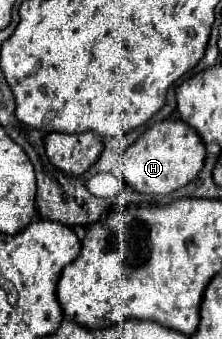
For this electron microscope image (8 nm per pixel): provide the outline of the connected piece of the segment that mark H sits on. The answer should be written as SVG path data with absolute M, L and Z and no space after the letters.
M164 120L154 126L150 126L124 154L118 174L122 176L124 184L134 188L142 194L172 194L178 188L192 182L198 172L204 166L206 148L188 124L182 124L180 120Z

